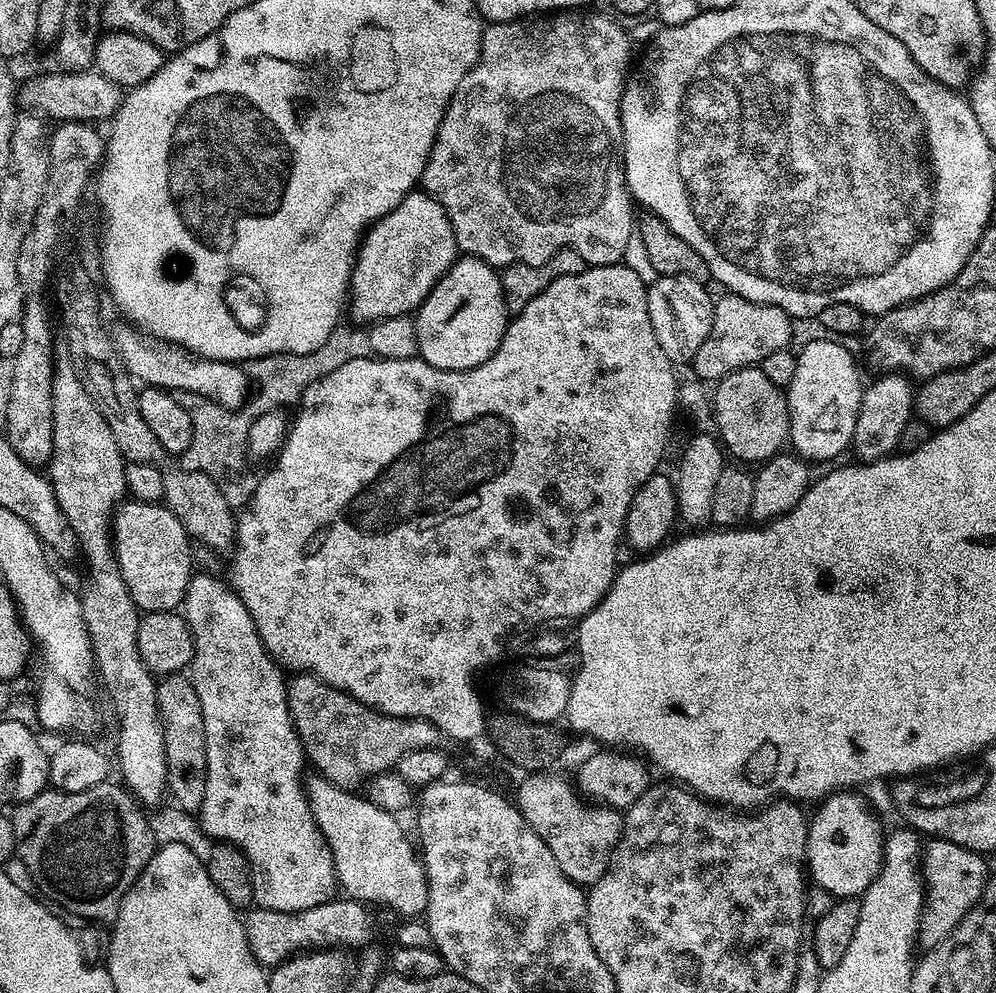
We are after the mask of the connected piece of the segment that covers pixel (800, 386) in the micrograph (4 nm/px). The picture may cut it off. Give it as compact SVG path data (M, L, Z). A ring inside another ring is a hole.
M836 338L810 342L796 352L794 382L786 390L788 397L788 438L797 456L809 462L832 460L849 451L854 426L858 422L860 399L865 385L860 384L860 372L847 343Z

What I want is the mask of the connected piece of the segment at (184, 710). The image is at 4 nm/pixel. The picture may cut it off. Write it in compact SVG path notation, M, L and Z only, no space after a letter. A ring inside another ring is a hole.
M173 674L159 681L156 697L164 730L163 741L166 742L167 791L176 799L173 800L175 807L184 812L199 813L202 798L206 798L208 763L205 761L205 724L197 691L189 677Z

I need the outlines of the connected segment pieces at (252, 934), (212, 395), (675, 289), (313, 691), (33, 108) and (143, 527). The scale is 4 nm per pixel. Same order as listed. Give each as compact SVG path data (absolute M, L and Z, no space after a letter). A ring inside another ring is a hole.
M333 898L322 902L322 906L310 906L310 910L279 912L269 908L253 907L243 917L244 929L254 958L271 970L283 960L288 960L309 950L336 950L340 944L360 944L372 928L372 916L359 900Z
M123 326L111 333L111 340L116 349L116 355L124 363L124 369L134 380L143 385L165 390L175 390L177 393L188 392L212 400L224 408L243 409L244 403L249 403L248 376L241 365L227 360L206 360L186 354L183 348L169 346L149 338L140 329Z
M656 276L648 284L648 309L650 310L650 326L654 326L654 334L658 334L658 346L666 350L666 358L670 358L673 365L691 362L694 354L698 354L698 346L706 342L706 334L710 334L712 313L714 311L713 297L708 297L705 285L694 278L685 276Z
M296 674L287 681L287 685L288 709L296 726L296 732L300 735L300 741L304 744L305 757L310 761L311 767L312 764L316 767L313 769L319 775L339 788L359 789L359 784L360 787L367 785L368 781L373 780L378 774L393 771L406 754L414 750L440 748L445 743L446 737L438 730L438 726L422 718L388 716L385 712L379 712L377 708L359 704L350 694L322 682L316 676Z
M95 70L78 73L51 72L32 77L22 88L22 106L29 115L61 123L109 121L120 108L122 88Z
M125 499L117 507L112 518L112 549L116 551L116 561L122 570L126 590L134 598L136 607L145 612L174 612L184 603L188 583L192 581L192 548L187 530L182 522L163 503L151 504L141 500Z

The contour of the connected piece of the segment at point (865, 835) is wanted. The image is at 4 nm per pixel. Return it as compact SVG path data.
M841 790L819 801L816 813L811 813L808 825L806 868L810 880L817 888L825 888L834 898L859 898L872 885L884 861L885 833L872 813L872 808L856 790Z

